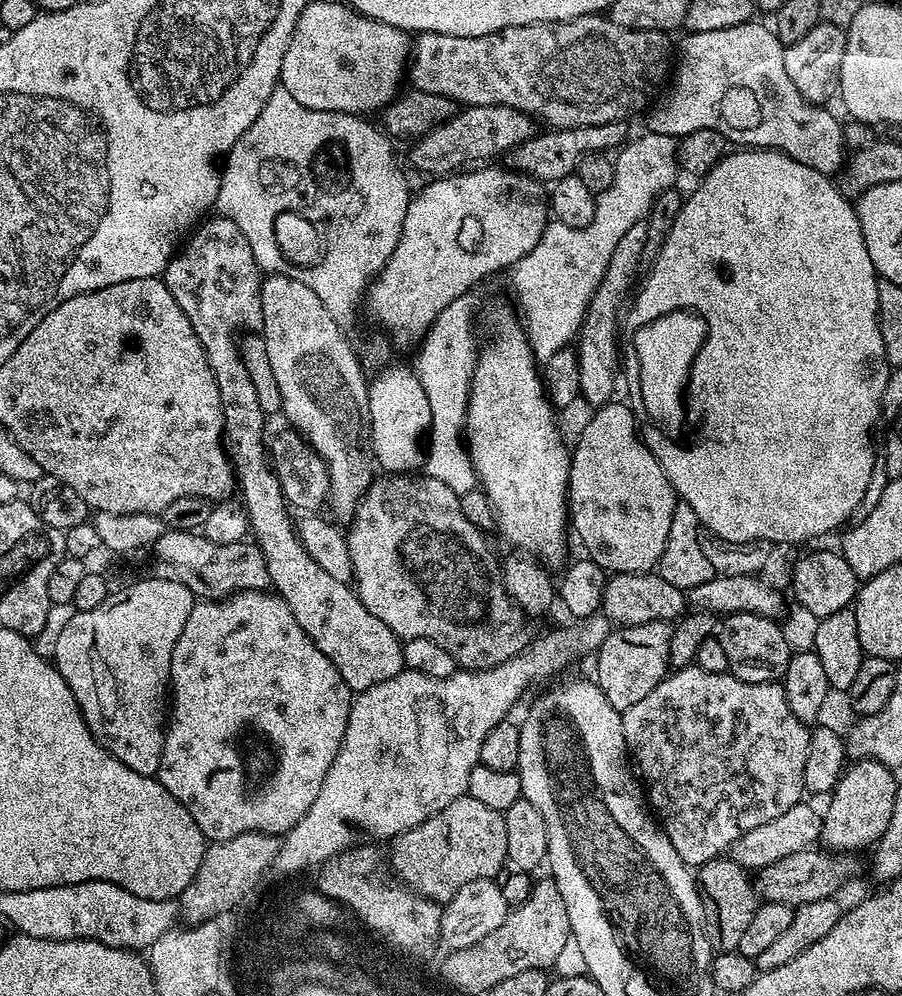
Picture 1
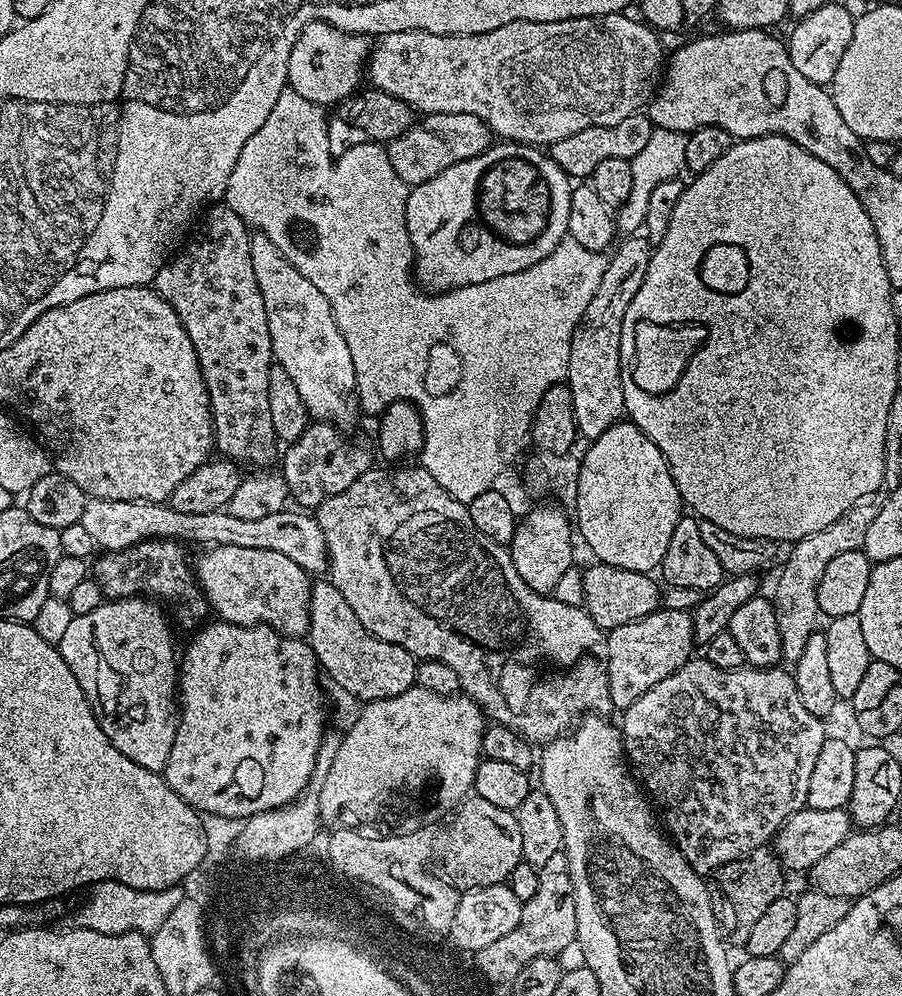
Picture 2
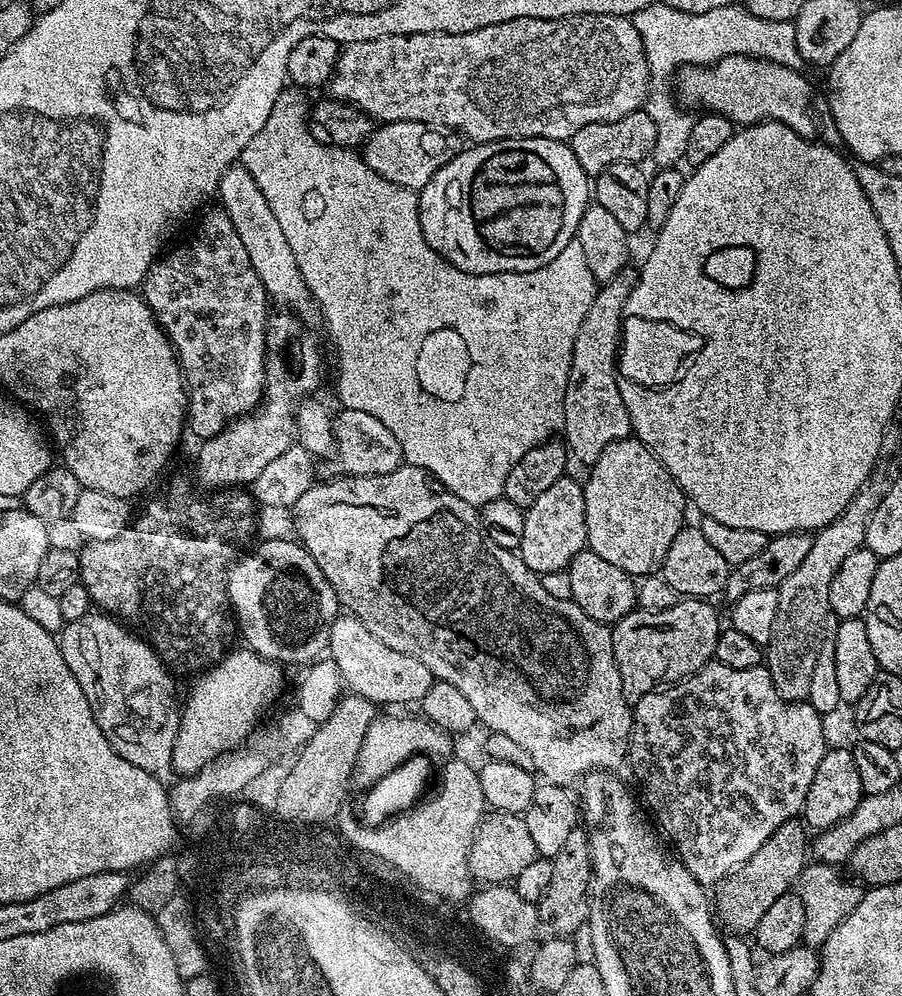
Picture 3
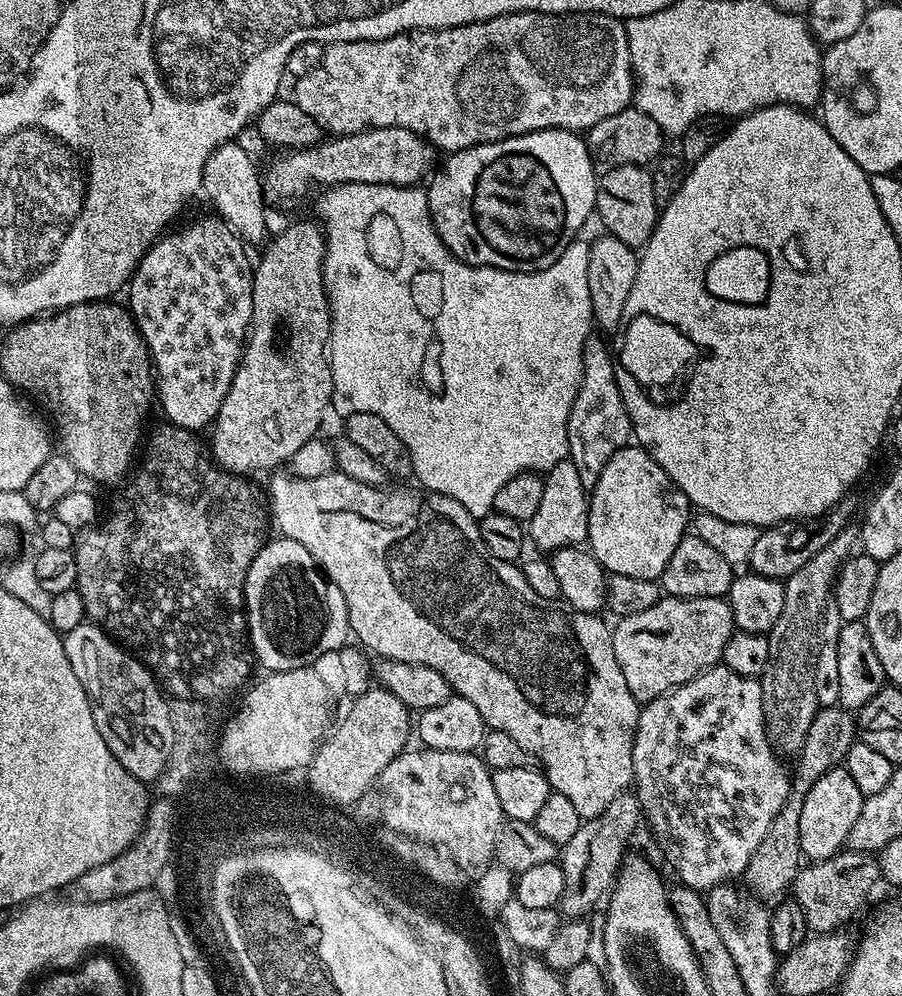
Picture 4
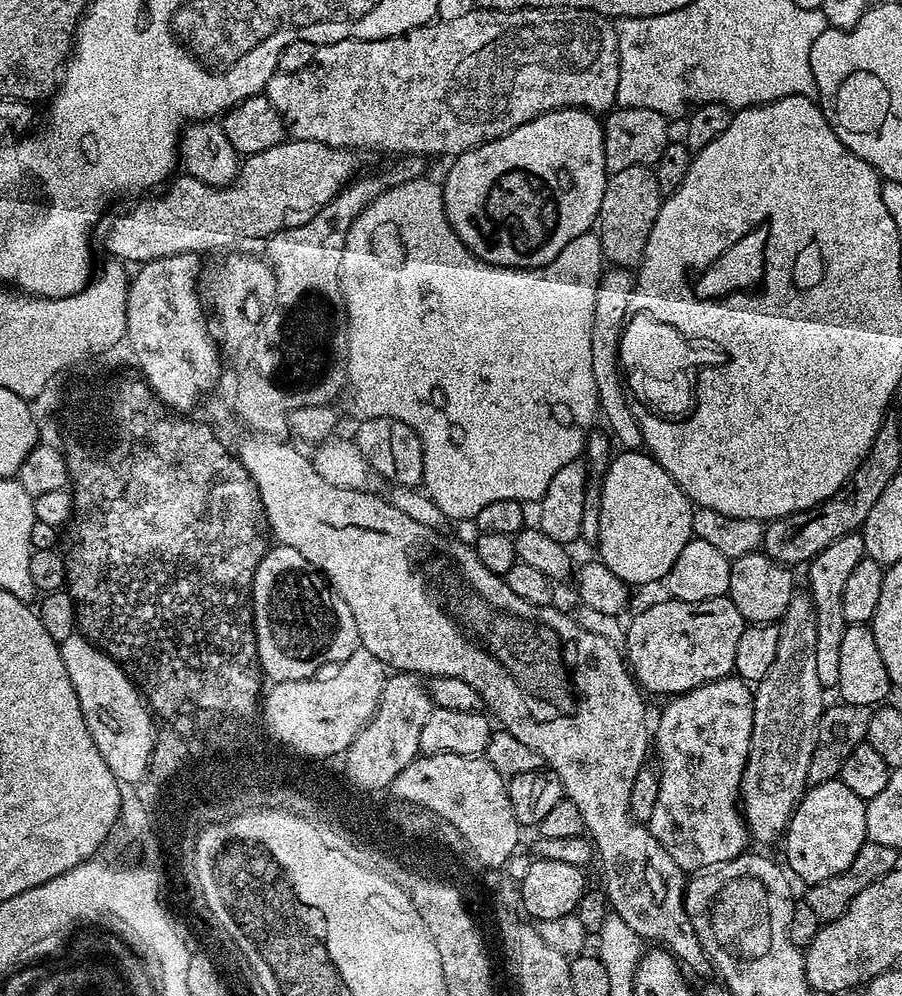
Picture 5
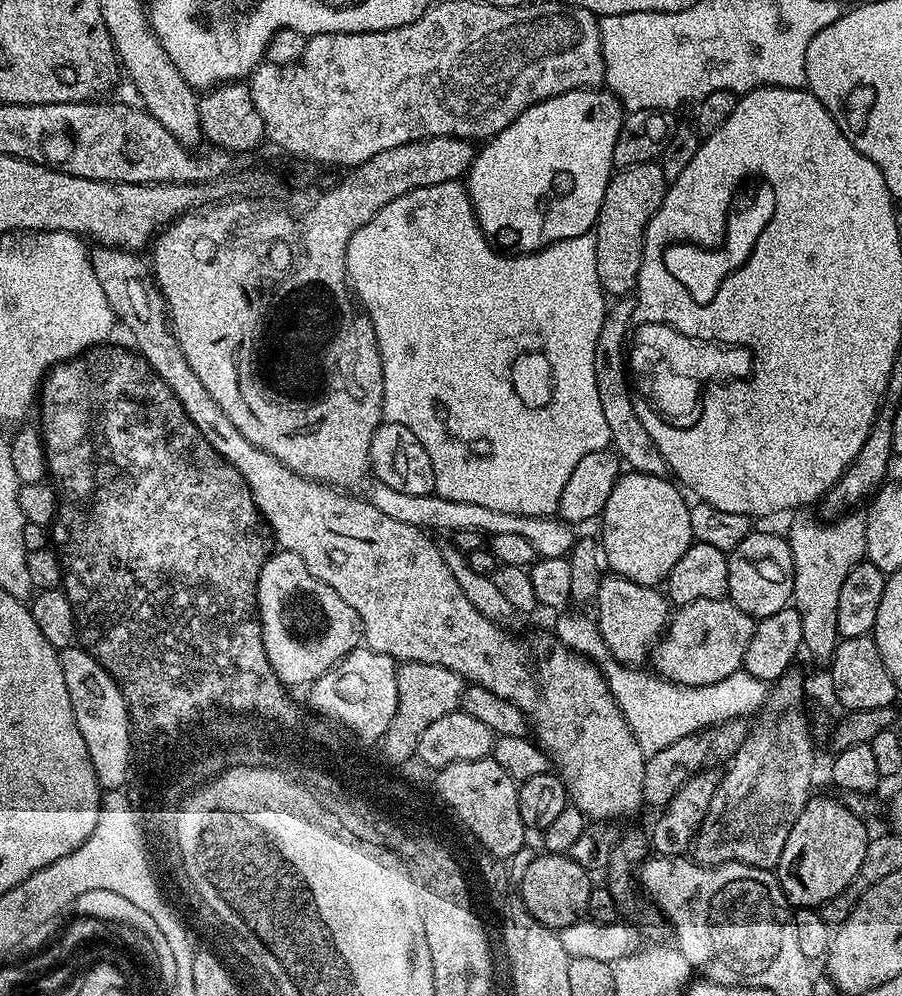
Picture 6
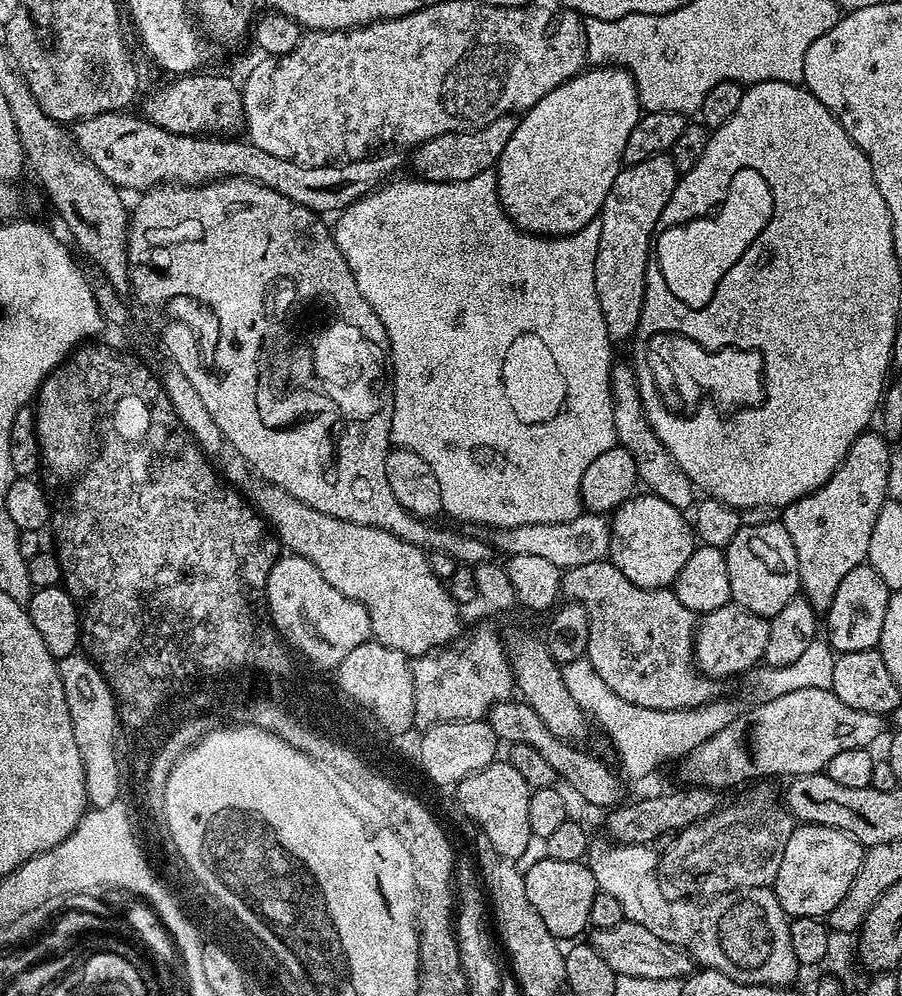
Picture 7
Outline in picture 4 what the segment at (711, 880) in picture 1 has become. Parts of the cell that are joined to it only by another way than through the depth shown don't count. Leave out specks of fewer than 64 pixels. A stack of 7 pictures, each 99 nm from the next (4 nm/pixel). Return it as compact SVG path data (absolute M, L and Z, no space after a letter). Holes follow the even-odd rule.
M842 707L820 708L814 722L810 722L810 730L806 730L804 744L795 757L796 769L790 772L792 789L778 814L774 814L774 822L770 822L770 830L766 830L766 838L754 850L748 868L743 877L755 895L769 898L775 892L791 889L796 873L802 867L802 853L798 838L798 818L802 814L802 802L806 802L806 794L810 794L810 786L822 778L830 770L841 767L850 750L850 746L858 740L858 720L849 709ZM801 860L801 861L800 861ZM748 880L748 881L747 881Z

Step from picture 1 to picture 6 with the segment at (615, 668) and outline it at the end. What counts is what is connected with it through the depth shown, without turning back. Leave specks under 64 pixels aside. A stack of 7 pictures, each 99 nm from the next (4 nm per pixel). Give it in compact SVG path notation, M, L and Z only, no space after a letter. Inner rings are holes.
M721 598L719 600L699 600L698 602L690 602L675 609L674 615L668 621L668 627L665 628L662 639L657 643L654 651L650 656L650 664L653 664L655 671L659 673L663 679L673 680L676 684L682 686L710 686L714 682L722 682L722 678L730 678L730 674L741 671L744 667L744 655L746 654L746 646L750 646L750 638L756 629L756 620L748 616L742 610L738 610L738 606L734 606L731 600Z

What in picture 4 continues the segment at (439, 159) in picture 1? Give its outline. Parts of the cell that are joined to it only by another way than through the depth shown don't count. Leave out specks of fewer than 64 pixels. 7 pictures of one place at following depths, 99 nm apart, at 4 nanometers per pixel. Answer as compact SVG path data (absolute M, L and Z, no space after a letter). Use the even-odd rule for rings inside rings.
M369 128L366 132L325 139L314 148L292 150L281 155L284 157L274 161L272 168L263 169L264 195L276 200L296 200L307 194L312 180L323 186L344 183L393 184L395 187L419 185L420 179L433 171L432 155L432 145L410 130Z

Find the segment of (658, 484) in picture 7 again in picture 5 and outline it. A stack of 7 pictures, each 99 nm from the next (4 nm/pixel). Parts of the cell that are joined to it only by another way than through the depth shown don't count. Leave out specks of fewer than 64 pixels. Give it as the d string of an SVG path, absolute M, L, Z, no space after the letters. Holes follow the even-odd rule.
M616 266L611 270L613 272L605 271L600 277L599 284L596 285L592 333L590 334L590 358L594 370L599 411L602 416L604 412L605 418L608 419L613 432L611 435L614 440L614 435L616 435L617 442L621 444L619 447L624 450L636 450L642 444L640 425L636 415L632 413L632 404L626 395L625 385L622 383L620 367L620 334L624 331L624 325L634 304L634 276L627 268Z

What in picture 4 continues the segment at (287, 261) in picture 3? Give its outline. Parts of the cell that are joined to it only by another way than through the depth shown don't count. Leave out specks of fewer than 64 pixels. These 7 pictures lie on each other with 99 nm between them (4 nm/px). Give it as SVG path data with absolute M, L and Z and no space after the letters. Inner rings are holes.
M229 142L218 146L218 150L214 150L214 154L210 154L210 158L206 158L206 166L202 170L202 182L200 183L203 195L208 195L208 200L213 204L215 215L227 222L236 235L244 241L245 245L253 246L252 244L263 245L268 232L268 212L264 209L266 197L264 195L264 185L262 183L262 172L252 161L252 156L246 149L240 145L240 142Z

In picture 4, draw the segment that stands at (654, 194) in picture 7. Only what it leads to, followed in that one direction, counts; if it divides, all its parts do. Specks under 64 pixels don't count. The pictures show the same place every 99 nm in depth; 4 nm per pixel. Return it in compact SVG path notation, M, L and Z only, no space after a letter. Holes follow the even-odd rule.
M631 164L599 173L594 212L597 217L600 215L600 220L604 223L603 231L607 235L618 238L618 242L633 250L643 249L652 237L658 219L651 171L647 167Z

